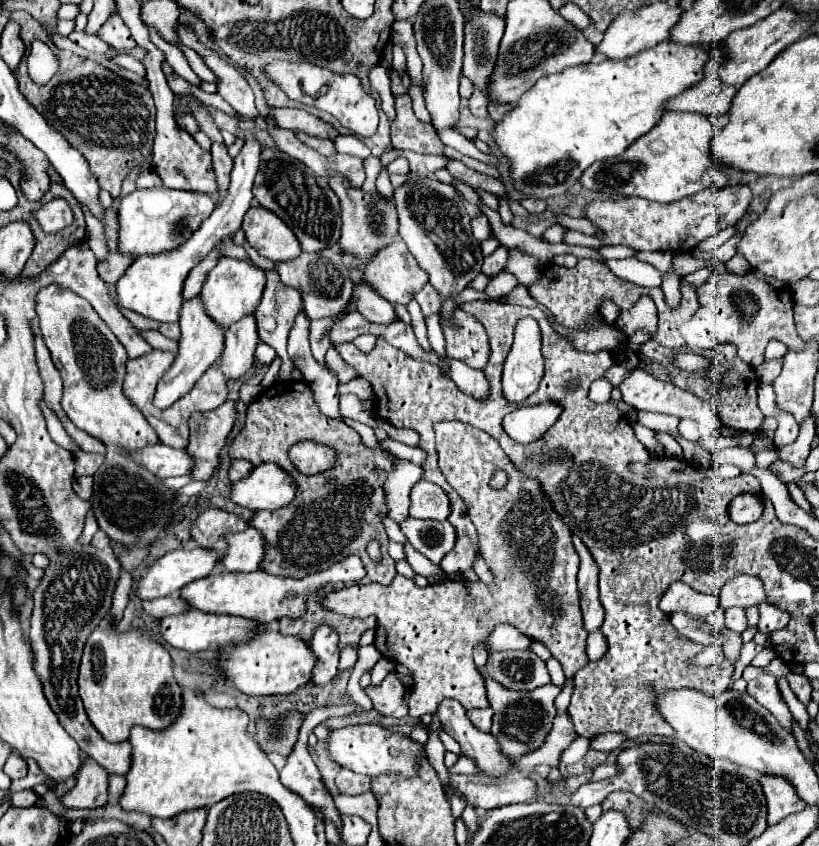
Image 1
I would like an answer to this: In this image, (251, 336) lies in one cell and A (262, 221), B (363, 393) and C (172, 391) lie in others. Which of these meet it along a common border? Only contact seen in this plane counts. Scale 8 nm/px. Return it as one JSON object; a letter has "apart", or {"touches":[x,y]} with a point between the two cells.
{"A":"apart","B":"apart","C":{"touches":[223,348]}}

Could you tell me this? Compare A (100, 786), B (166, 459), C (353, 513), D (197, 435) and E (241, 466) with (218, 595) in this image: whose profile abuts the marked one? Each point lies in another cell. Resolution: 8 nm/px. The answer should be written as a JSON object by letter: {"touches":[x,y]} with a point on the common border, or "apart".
{"A":"apart","B":"apart","C":{"touches":[312,572]},"D":"apart","E":"apart"}

